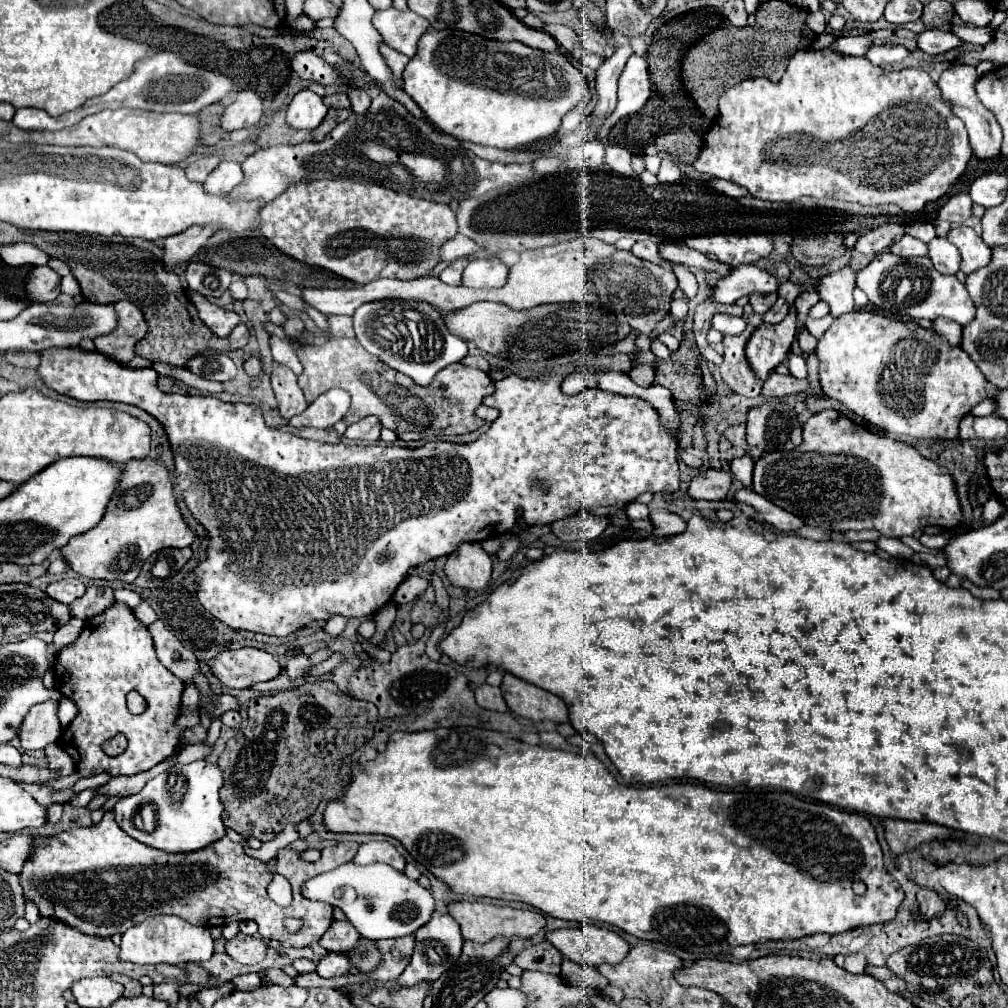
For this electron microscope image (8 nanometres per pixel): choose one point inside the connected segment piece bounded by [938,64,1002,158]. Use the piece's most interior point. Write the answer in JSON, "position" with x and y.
{"position":[957,83]}

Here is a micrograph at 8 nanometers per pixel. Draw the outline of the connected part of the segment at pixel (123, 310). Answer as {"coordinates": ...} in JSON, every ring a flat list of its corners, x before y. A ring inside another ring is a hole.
{"coordinates":[[120,300,114,306,118,312,118,328,106,336,96,338,94,344,98,352,118,362,128,362,136,356,134,346,146,336,148,322,144,318,144,312,128,300]]}

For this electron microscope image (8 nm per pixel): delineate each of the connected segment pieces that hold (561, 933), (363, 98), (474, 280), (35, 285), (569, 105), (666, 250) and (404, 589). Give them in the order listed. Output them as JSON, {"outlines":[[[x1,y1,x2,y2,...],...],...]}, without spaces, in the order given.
{"outlines":[[[600,926,554,930,546,934,546,940,552,942,564,958,592,968,600,964,618,964,630,950,630,944,622,936]],[[346,88,346,94,350,96,352,110,356,112,356,116,366,114,366,110,368,110,368,106,370,106,370,102,372,102,372,98,368,96,368,92,362,90,362,88]],[[474,258,462,274,462,284,468,288,500,288,506,280,508,266,498,258]],[[48,266,33,267,26,291,32,302,54,302,60,294,60,276]],[[428,30,418,42,416,56,402,72,402,90,422,108,428,120,440,130,482,146,522,148,558,132,562,116,580,102,590,100,582,72,560,52,542,52,520,42,494,42,460,30]],[[664,244,660,248,660,252,672,262,680,262,680,264,690,266,690,268,694,266,694,268,702,268,702,270,712,270,712,272,718,272,722,278,728,276,732,270,732,266,728,266,720,260,710,260,708,256,688,248,686,244]],[[408,576,408,578,396,588,392,600,394,600,396,604,408,604,408,602,416,600,416,598,426,590,426,586,428,586,428,580,424,580,424,578,420,578,420,576]]]}

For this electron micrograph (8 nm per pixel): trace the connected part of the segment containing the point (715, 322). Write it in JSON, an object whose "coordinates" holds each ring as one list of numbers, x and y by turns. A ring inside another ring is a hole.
{"coordinates":[[718,312,712,318,712,328,718,330,720,334,740,334,740,330,746,328,746,322,740,316,732,316,732,314]]}

